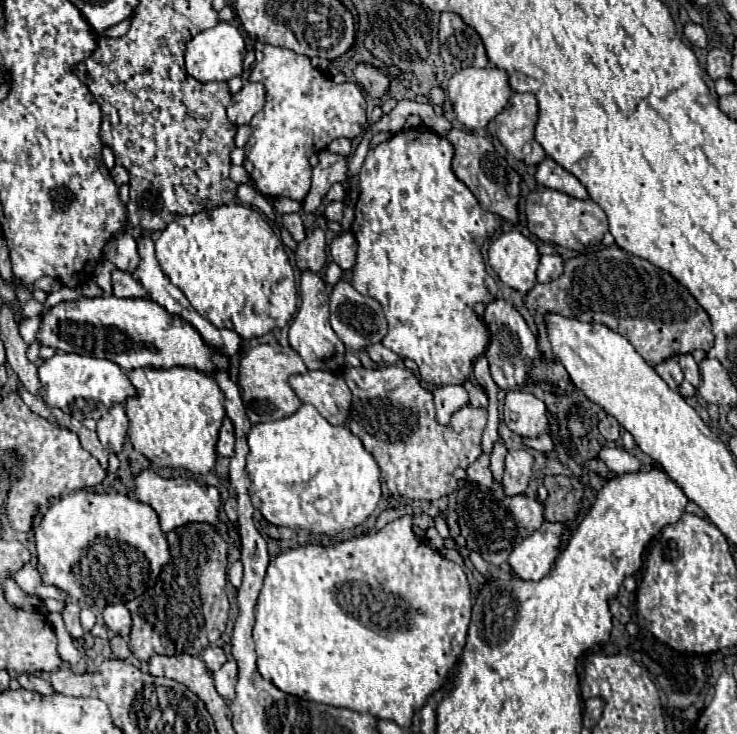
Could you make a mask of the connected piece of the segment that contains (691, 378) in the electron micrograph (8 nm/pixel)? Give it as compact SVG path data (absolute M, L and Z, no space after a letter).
M679 355L679 365L683 369L683 375L685 379L693 385L693 387L699 387L699 369L697 369L697 363L691 355Z

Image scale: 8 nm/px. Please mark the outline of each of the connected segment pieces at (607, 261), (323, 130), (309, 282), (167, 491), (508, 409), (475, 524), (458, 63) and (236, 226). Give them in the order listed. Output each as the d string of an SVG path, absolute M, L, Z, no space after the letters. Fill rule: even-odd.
M617 245L603 247L595 253L585 253L569 259L565 271L559 279L551 283L537 283L525 297L525 305L537 323L539 357L533 361L531 379L535 383L545 383L553 387L553 393L567 395L573 391L565 367L557 361L547 337L545 313L557 313L563 317L573 317L583 323L603 323L611 331L627 337L635 351L651 365L673 357L675 353L691 353L695 349L709 351L713 345L711 321L707 313L697 305L697 301L681 289L677 281L653 267L649 261L635 255L627 255ZM629 259L629 269L627 269Z
M265 45L263 49L263 61L255 63L249 81L261 83L265 87L265 107L251 119L251 137L245 145L245 155L253 163L251 179L259 193L265 197L289 197L295 201L301 201L309 187L311 187L311 165L309 157L315 151L327 149L327 145L333 139L347 137L355 139L363 133L367 127L367 101L363 97L363 91L357 83L333 83L325 73L315 69L305 55L297 55L291 49Z
M303 271L299 282L300 305L291 327L289 343L303 357L307 369L321 369L331 373L343 373L345 369L345 345L329 325L329 295L325 283L313 271Z
M145 469L137 475L135 479L135 497L141 503L151 505L161 519L161 529L165 533L183 527L187 523L207 523L213 525L219 533L225 533L229 527L219 519L219 505L221 505L221 495L217 487L197 483L195 479L185 479L185 477L175 477L175 479L165 479L157 475L151 469Z
M525 389L507 391L503 415L507 427L521 437L539 437L549 429L545 403Z
M481 355L475 363L473 363L473 377L485 387L487 395L489 395L489 421L487 427L483 431L483 453L481 457L471 463L467 467L467 479L465 485L459 487L457 491L457 515L461 511L459 527L461 527L461 535L467 541L467 547L471 551L477 551L487 563L495 565L495 567L503 567L507 565L507 559L511 555L511 551L523 541L527 539L533 531L537 531L543 523L543 505L527 495L505 495L503 485L499 481L493 479L493 473L489 469L489 455L493 449L493 443L497 441L497 385L493 383L491 375L489 375L489 361L485 355Z
M443 11L439 21L441 59L455 69L487 67L487 53L481 37L457 13Z
M229 203L197 215L181 215L171 221L155 241L155 253L163 273L183 291L191 307L219 329L231 329L243 339L261 337L289 323L297 309L295 275L281 239L265 223L259 211L241 203Z

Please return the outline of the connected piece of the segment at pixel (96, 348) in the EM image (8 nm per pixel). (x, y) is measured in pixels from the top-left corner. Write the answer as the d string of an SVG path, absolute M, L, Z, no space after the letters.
M103 295L95 299L77 299L55 305L43 315L37 339L53 349L65 353L79 353L91 357L105 357L117 363L123 371L139 367L171 369L191 367L205 375L229 369L229 357L219 349L213 351L203 337L185 319L167 313L151 299L119 299L115 295Z

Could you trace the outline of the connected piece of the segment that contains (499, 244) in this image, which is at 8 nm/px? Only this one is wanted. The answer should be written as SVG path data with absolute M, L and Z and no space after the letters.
M519 231L503 233L489 247L489 265L505 285L527 293L537 283L537 245Z

